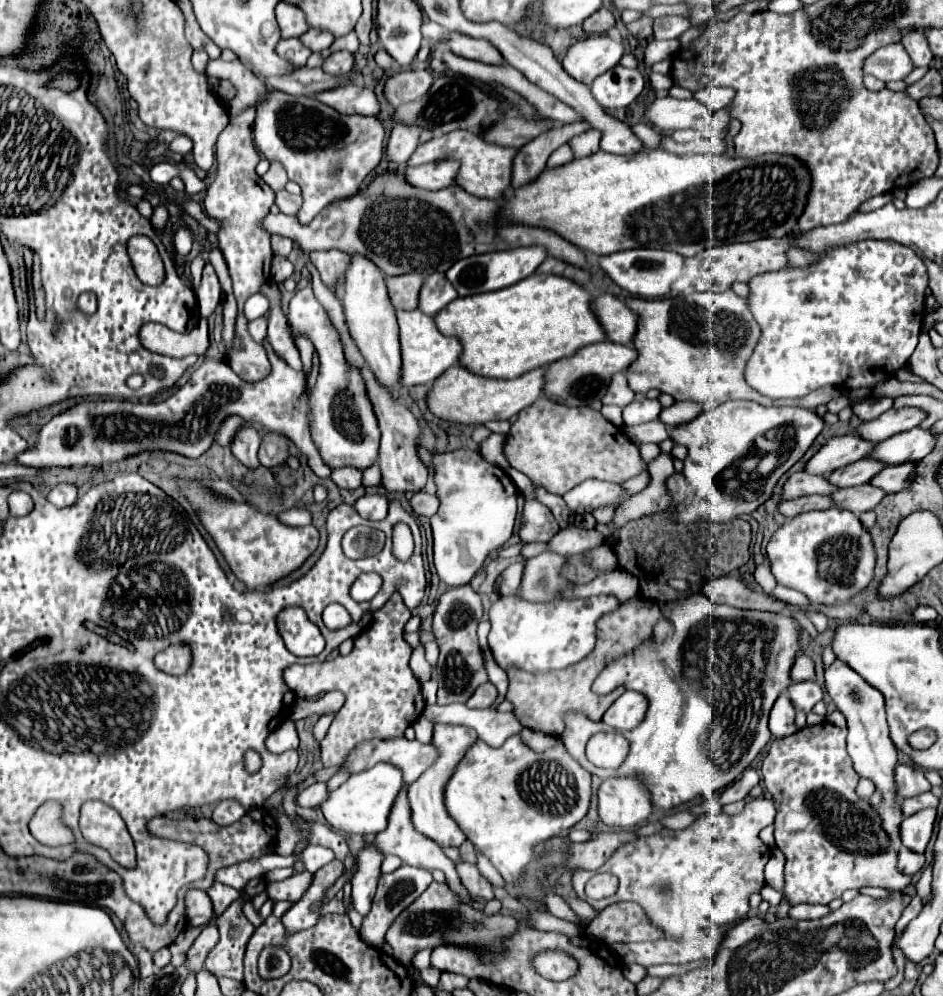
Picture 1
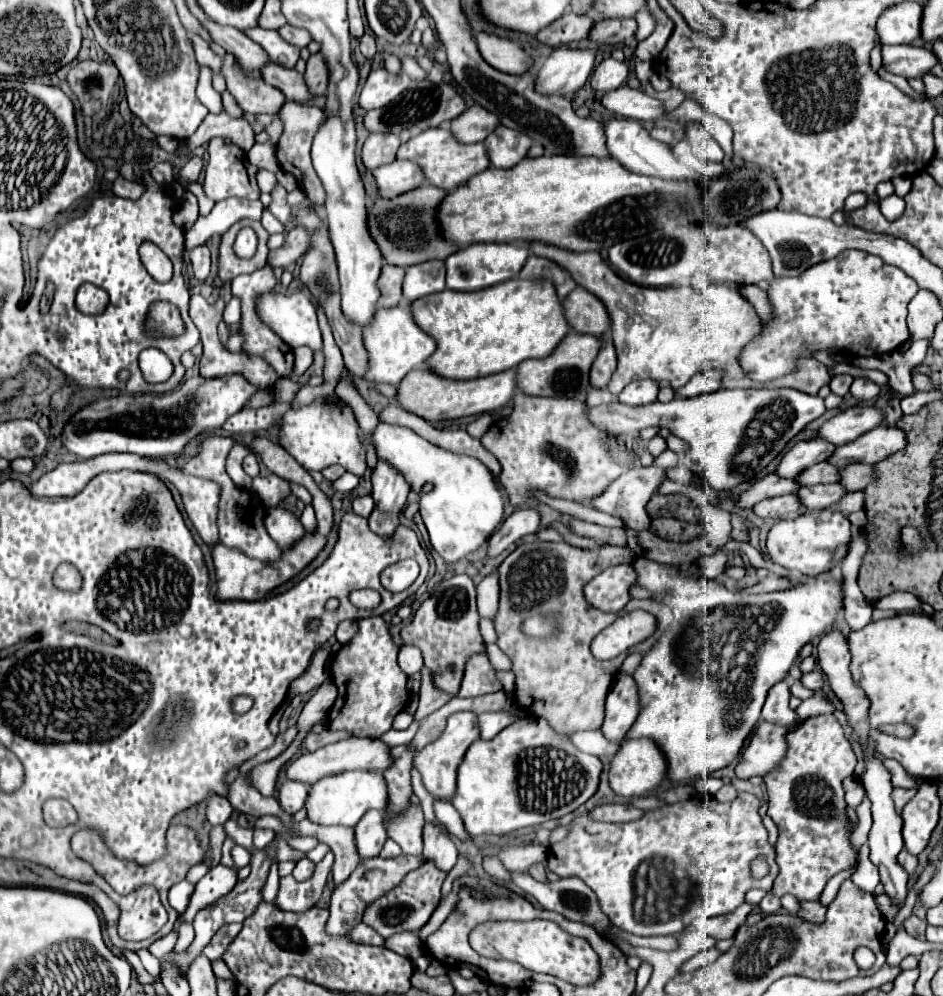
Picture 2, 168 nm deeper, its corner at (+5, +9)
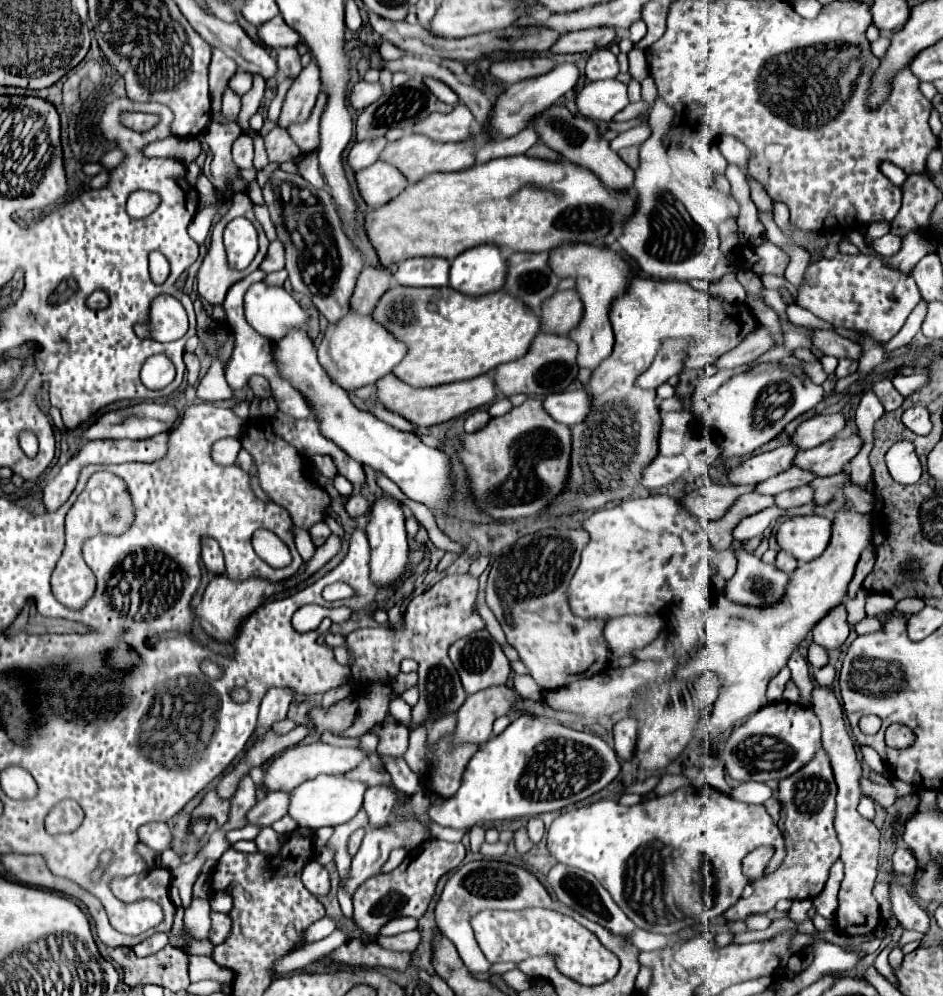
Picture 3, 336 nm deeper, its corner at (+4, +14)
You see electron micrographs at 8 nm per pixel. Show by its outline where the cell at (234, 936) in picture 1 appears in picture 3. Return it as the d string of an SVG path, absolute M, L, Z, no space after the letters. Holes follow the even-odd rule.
M211 911L211 921L213 921L213 927L211 927L211 933L209 933L209 941L213 945L219 945L223 943L229 933L231 933L231 917L225 915L225 913L217 913L217 911Z

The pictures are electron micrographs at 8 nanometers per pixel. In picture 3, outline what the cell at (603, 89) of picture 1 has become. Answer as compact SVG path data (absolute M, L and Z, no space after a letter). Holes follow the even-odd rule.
M599 49L593 51L593 55L587 61L585 75L589 81L599 81L599 79L615 79L619 73L619 63L617 57L609 49Z

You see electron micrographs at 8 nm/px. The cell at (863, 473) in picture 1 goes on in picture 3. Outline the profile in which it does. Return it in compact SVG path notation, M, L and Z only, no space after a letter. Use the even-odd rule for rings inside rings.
M793 465L791 469L783 471L781 475L775 475L771 479L759 483L755 487L755 491L763 493L763 495L779 495L781 491L795 489L795 487L801 487L801 485L809 485L813 479L815 479L813 473L805 473L805 469L797 469L797 465Z

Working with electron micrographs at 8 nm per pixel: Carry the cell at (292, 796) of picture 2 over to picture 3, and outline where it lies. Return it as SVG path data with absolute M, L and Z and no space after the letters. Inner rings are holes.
M271 791L263 801L259 801L249 813L247 821L257 823L261 827L273 825L277 819L287 815L287 805L291 801L291 793L287 791Z

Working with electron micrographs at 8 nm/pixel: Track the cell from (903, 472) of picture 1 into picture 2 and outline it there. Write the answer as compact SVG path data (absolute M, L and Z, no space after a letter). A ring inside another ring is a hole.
M850 464L850 466L842 468L838 472L842 488L848 492L864 490L866 484L870 484L870 478L874 478L874 474L870 474L870 470L872 470L870 464Z

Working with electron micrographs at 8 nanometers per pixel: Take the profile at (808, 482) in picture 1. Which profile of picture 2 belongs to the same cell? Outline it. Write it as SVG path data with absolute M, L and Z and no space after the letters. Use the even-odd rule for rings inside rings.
M766 474L764 478L760 478L758 482L754 482L748 490L744 490L738 500L736 506L738 508L752 508L756 502L764 500L764 498L772 498L772 496L782 496L782 494L790 494L796 492L800 486L794 480L782 480L776 474Z

